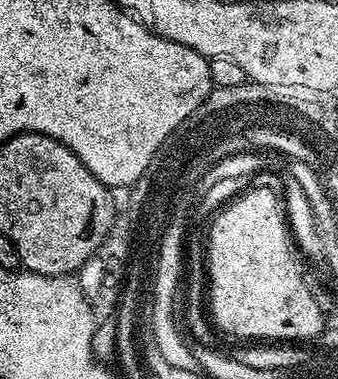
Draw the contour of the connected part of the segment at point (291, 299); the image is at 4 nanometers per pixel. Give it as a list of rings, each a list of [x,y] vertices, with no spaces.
[[[245,194],[225,203],[215,218],[212,233],[206,236],[210,316],[215,327],[228,328],[232,336],[261,336],[264,342],[294,340],[299,334],[314,331],[320,316],[314,315],[313,289],[296,265],[297,253],[286,231],[281,201],[267,194]]]

